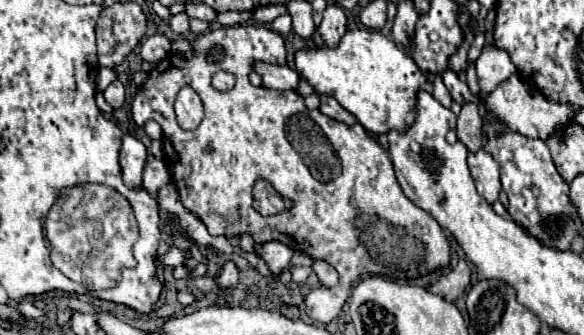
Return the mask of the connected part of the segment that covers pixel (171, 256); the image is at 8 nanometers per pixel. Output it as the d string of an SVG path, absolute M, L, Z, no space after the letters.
M171 246L165 254L157 256L155 260L159 260L165 268L177 268L177 266L183 264L183 252L177 246Z

